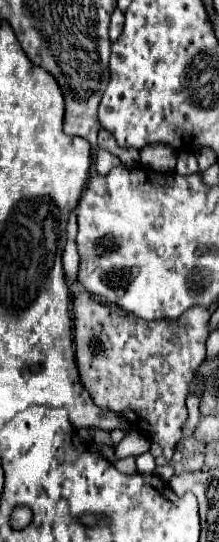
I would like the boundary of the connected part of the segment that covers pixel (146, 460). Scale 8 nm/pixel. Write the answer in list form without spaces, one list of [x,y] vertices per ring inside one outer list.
[[[146,452],[146,454],[140,454],[140,456],[136,456],[136,468],[144,474],[150,474],[150,472],[154,472],[154,456],[150,454],[150,452]]]

